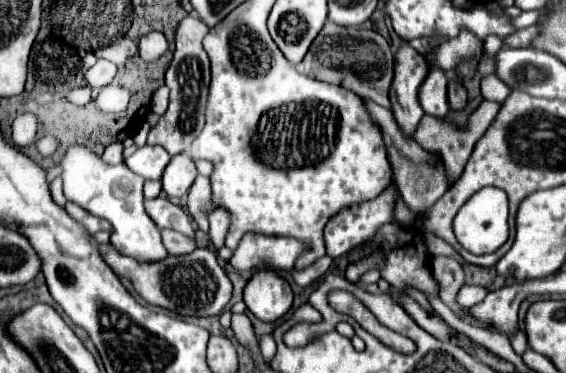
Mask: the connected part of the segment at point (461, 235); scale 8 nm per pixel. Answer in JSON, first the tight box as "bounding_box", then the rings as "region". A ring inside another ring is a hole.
{"bounding_box":[453,186,509,255],"region":[[[494,186],[484,187],[459,209],[459,213],[457,213],[455,221],[453,221],[453,233],[455,233],[457,241],[467,251],[471,251],[475,255],[493,253],[499,245],[503,245],[507,241],[507,233],[509,233],[507,215],[509,215],[507,193],[503,189]]]}

